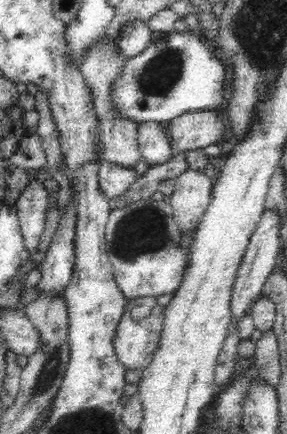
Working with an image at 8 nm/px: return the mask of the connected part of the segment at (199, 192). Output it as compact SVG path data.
M190 168L175 180L177 184L168 201L172 205L180 234L192 236L212 198L212 180L205 172L196 172Z

